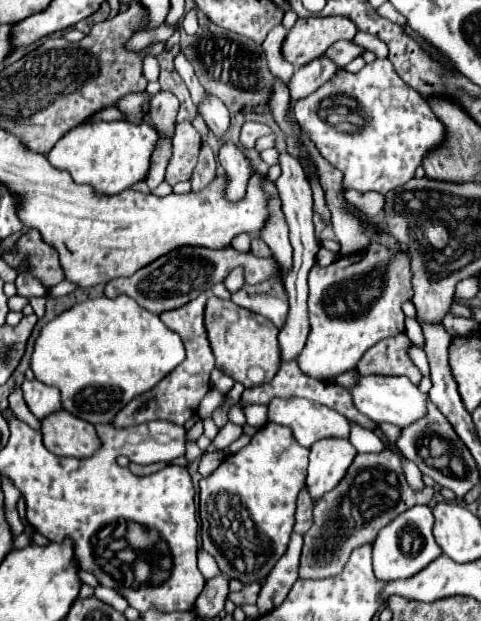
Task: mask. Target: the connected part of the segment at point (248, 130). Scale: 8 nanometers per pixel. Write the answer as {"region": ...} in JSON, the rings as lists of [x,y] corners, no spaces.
{"region":[[[244,123],[242,125],[242,131],[240,131],[240,143],[246,147],[246,149],[252,149],[256,139],[262,137],[262,135],[270,135],[270,127],[268,125],[262,125],[262,123]]]}

